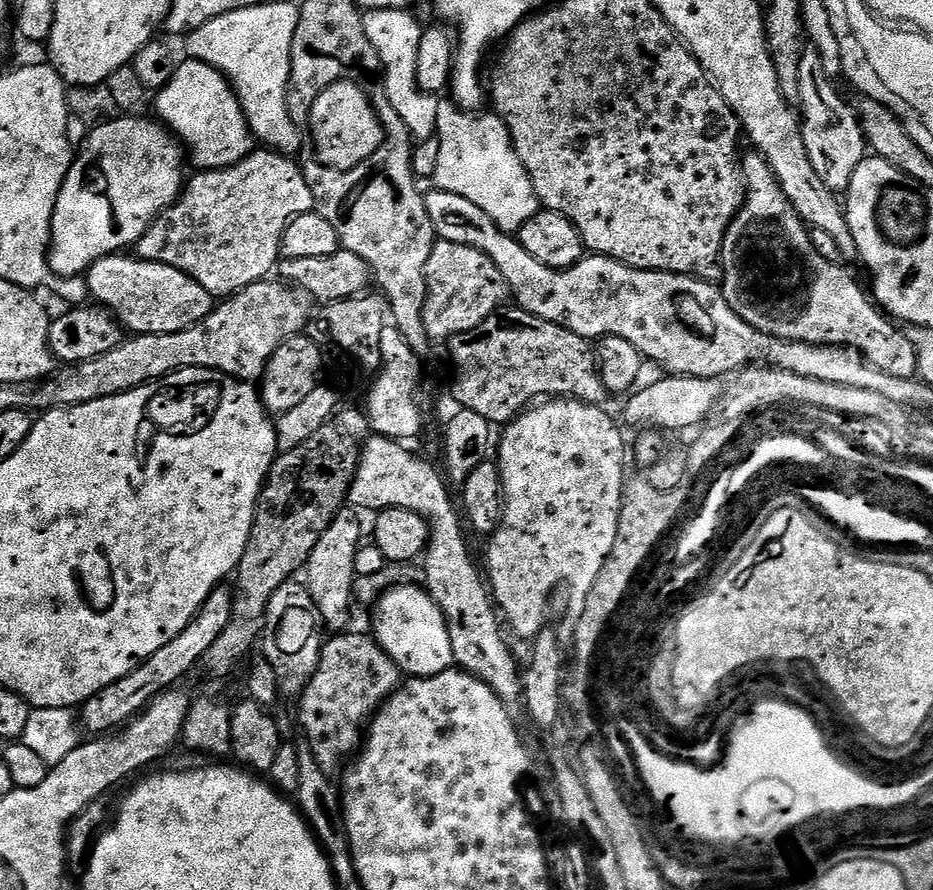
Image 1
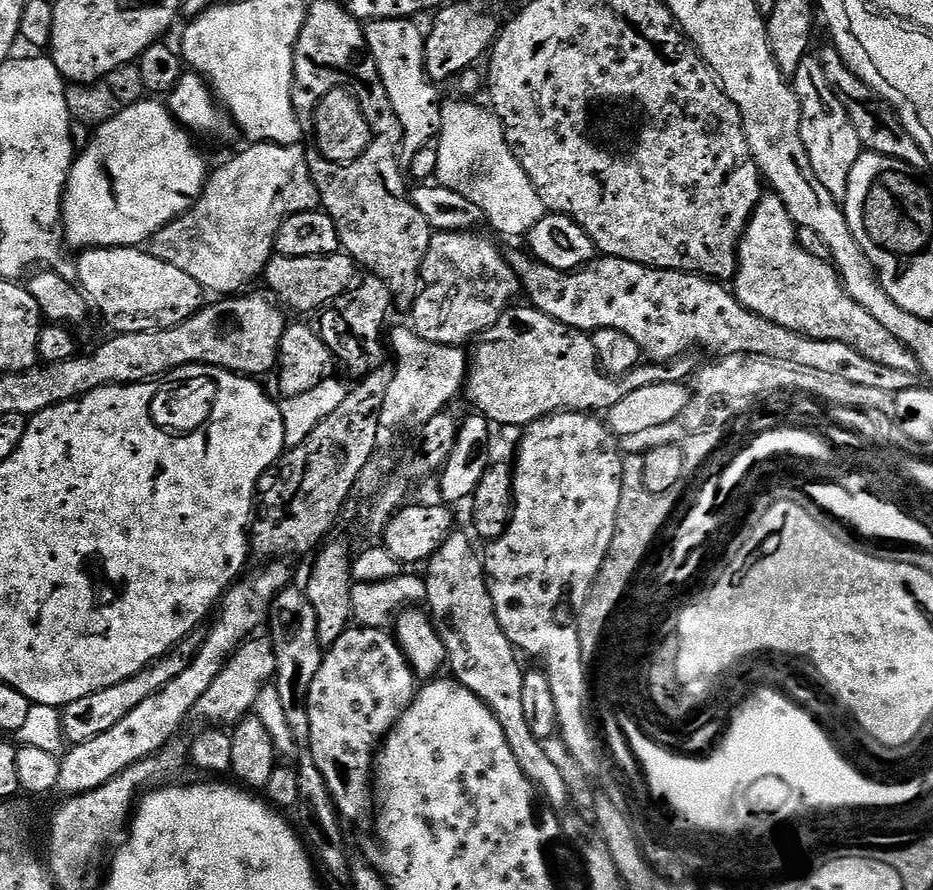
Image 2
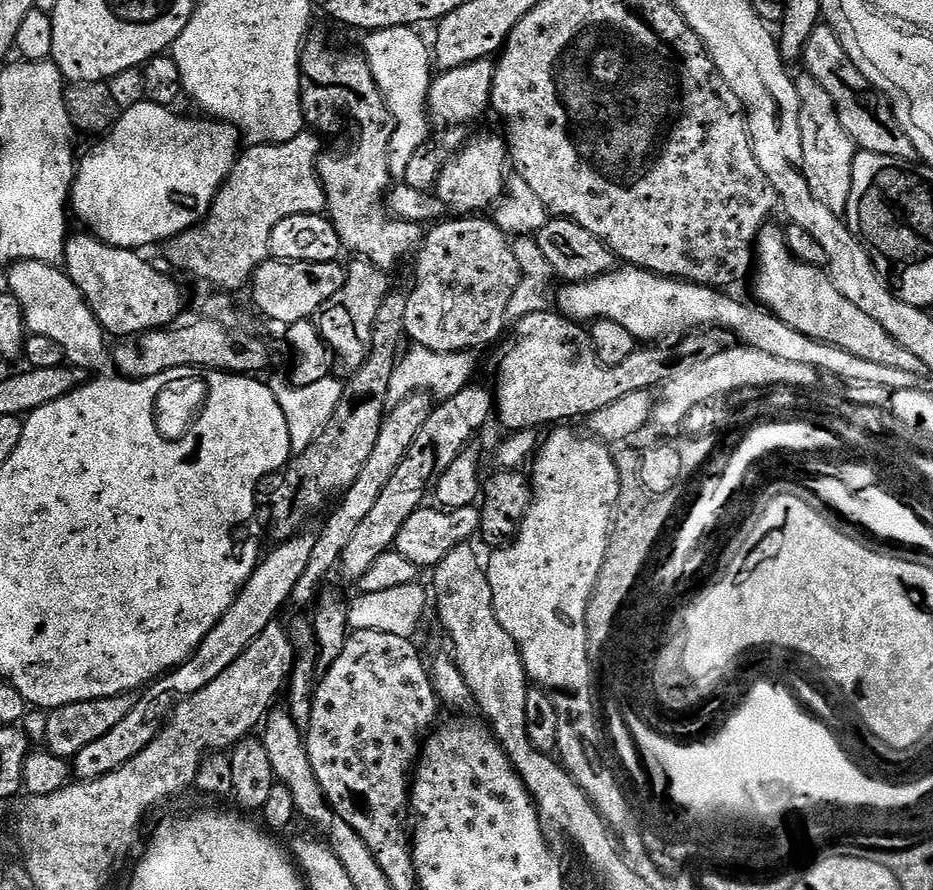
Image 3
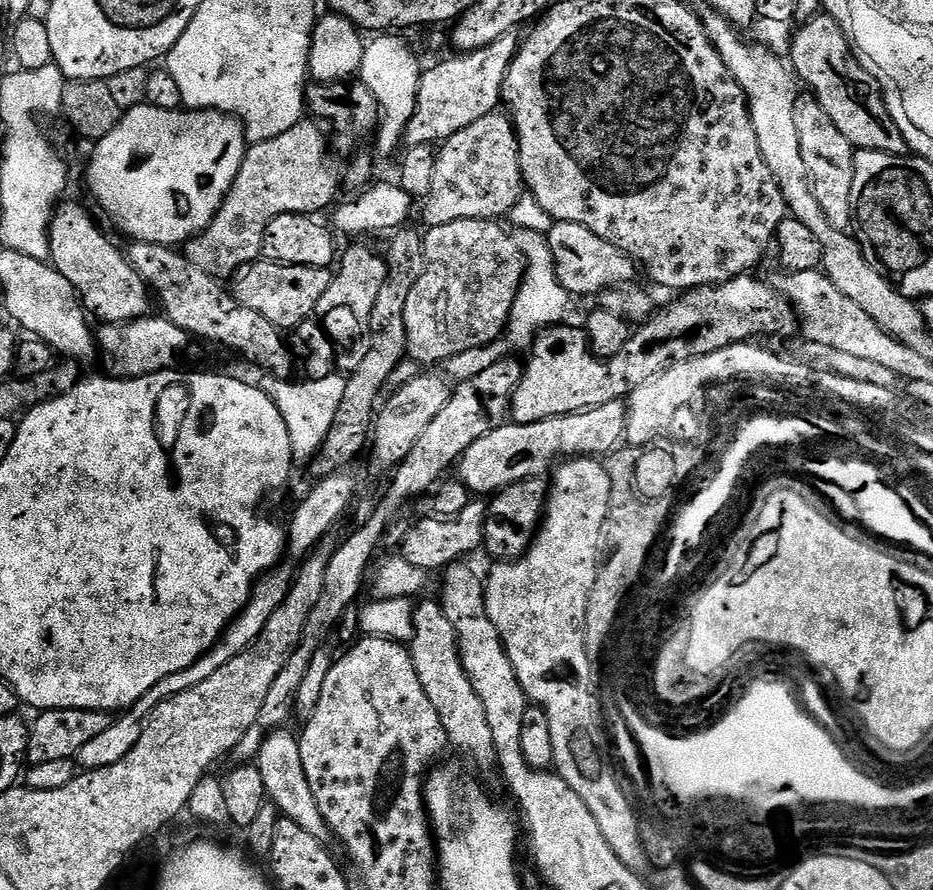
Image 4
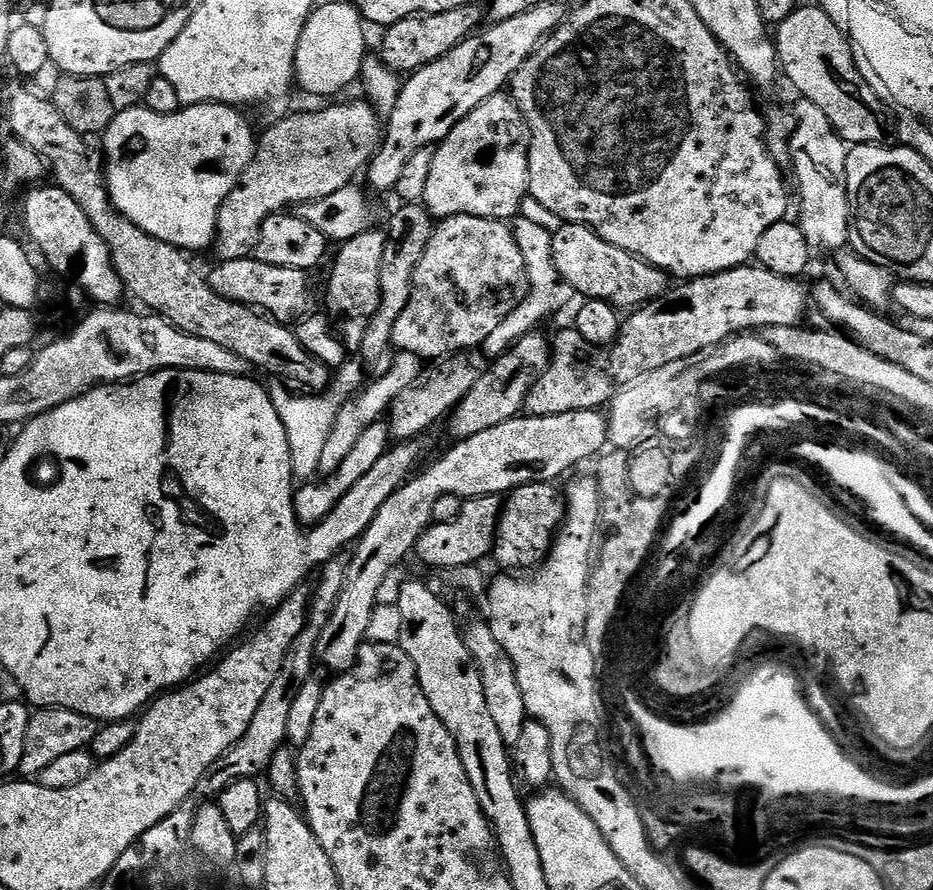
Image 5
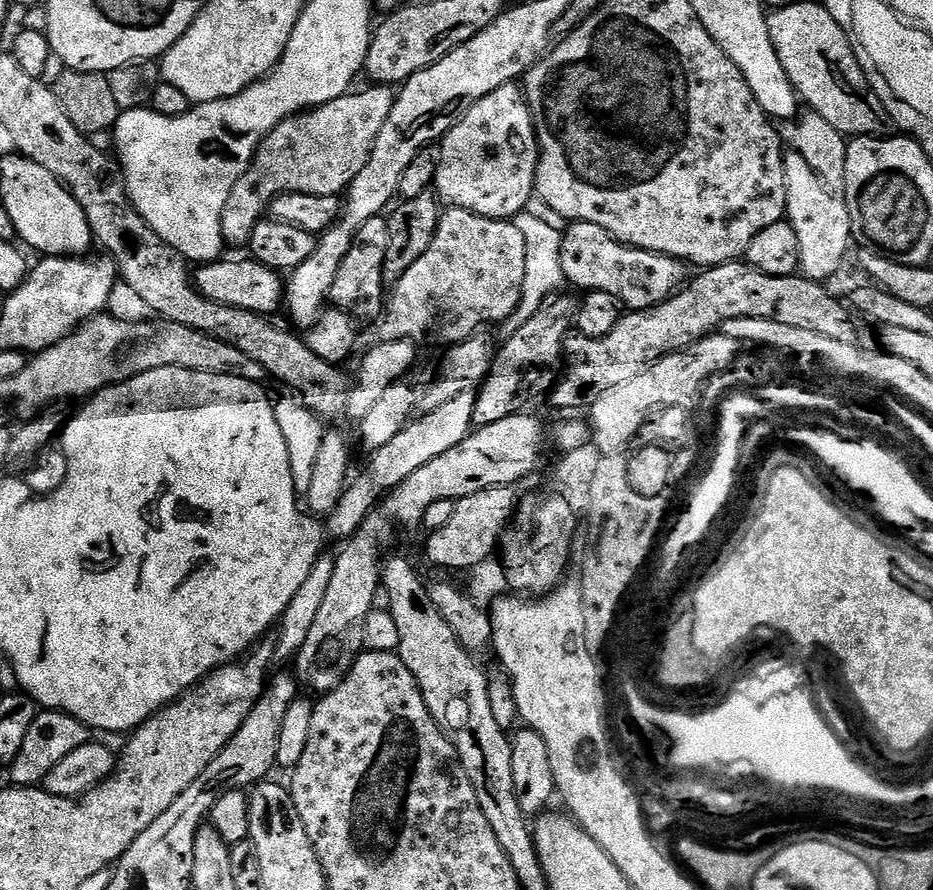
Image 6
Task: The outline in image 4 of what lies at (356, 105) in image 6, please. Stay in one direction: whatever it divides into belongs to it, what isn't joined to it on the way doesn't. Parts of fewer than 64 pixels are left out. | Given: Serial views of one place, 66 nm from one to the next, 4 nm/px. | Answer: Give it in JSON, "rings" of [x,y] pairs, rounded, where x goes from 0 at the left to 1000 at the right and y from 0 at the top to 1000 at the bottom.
{"rings":[[[327,133],[311,146],[307,146],[307,151],[298,151],[298,155],[289,155],[285,160],[277,160],[267,165],[255,191],[255,200],[251,200],[247,213],[240,219],[240,225],[225,254],[221,260],[206,266],[199,275],[202,292],[208,294],[212,303],[221,303],[221,308],[233,312],[248,311],[259,299],[280,291],[285,254],[289,254],[289,249],[298,245],[298,240],[314,238],[332,243],[343,240],[346,234],[355,235],[361,228],[360,215],[364,211],[367,193],[360,190],[360,184],[352,172],[352,157],[347,154],[346,146],[338,138],[342,139],[338,134]]]}

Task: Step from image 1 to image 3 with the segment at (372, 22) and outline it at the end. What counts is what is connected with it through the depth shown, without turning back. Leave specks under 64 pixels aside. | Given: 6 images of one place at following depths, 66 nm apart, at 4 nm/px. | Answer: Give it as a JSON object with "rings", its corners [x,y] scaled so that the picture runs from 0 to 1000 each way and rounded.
{"rings":[[[436,27],[404,31],[391,39],[394,42],[388,51],[388,57],[394,64],[394,73],[401,83],[401,92],[405,92],[405,101],[411,106],[416,126],[424,139],[416,170],[418,196],[424,204],[432,204],[439,176],[461,157],[457,113],[459,99],[465,89],[465,67],[461,62],[460,51],[458,54],[453,43],[446,36],[449,35]]]}

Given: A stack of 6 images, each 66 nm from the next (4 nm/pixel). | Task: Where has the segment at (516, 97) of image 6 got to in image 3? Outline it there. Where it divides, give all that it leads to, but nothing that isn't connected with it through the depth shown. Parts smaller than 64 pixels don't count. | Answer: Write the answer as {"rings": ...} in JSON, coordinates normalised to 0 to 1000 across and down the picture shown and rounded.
{"rings":[[[519,148],[516,153],[498,156],[484,181],[472,190],[465,219],[476,228],[477,235],[489,240],[514,240],[518,234],[526,235],[542,215],[547,201],[544,160],[539,152]]]}

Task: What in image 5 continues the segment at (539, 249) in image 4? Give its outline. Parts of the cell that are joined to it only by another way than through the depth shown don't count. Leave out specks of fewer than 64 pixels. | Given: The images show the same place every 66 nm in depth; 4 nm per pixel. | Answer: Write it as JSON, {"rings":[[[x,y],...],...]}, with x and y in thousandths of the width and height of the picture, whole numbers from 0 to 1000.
{"rings":[[[558,242],[548,248],[547,255],[556,280],[559,281],[559,289],[563,290],[568,327],[563,337],[521,380],[517,388],[517,396],[520,396],[523,402],[542,398],[542,393],[550,391],[564,375],[576,372],[582,360],[587,360],[595,351],[602,349],[615,336],[611,317],[607,317],[607,312],[598,308],[598,299],[594,299],[592,262],[581,258],[581,254],[576,254],[574,251],[568,249],[568,245]]]}

